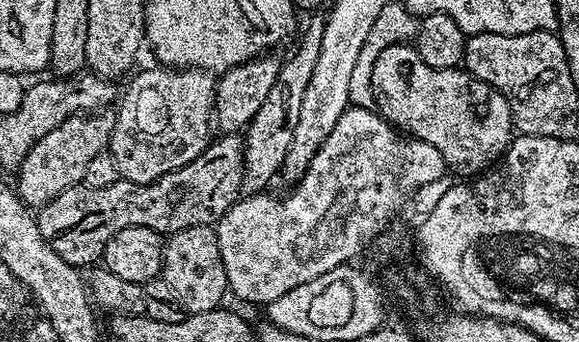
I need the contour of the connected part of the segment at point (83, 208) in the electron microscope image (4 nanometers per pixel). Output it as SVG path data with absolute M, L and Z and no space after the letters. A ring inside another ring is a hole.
M239 133L219 135L220 139L213 141L205 148L204 153L199 154L190 164L186 164L182 168L178 168L174 172L170 172L166 176L162 176L157 182L125 182L123 180L116 182L110 188L90 188L86 185L71 186L66 188L66 192L58 192L58 196L54 196L46 205L39 207L36 214L36 223L38 224L38 232L42 232L42 236L50 244L50 248L54 248L54 252L58 252L58 256L62 256L62 260L66 260L66 264L77 268L91 267L92 261L99 259L103 255L106 248L106 240L110 240L110 236L114 236L114 232L122 232L122 228L127 226L145 226L146 228L154 228L161 236L169 234L177 234L182 228L190 228L191 226L212 226L220 221L221 216L228 211L231 206L241 197L244 188L244 139Z

